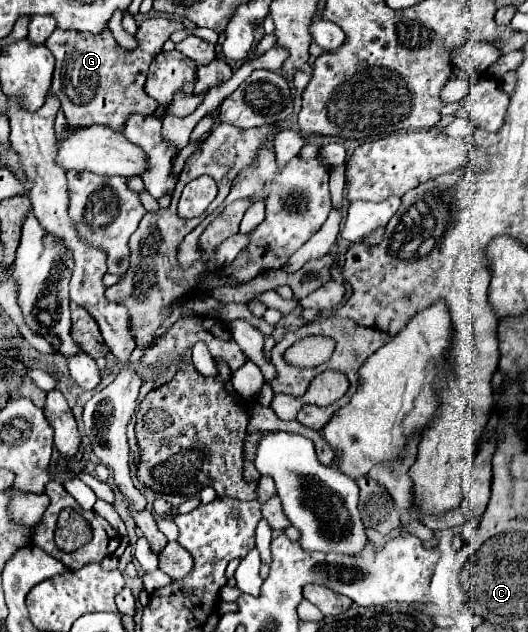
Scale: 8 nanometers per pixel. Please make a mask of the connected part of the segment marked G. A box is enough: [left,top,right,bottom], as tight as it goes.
[45,18,183,132]

